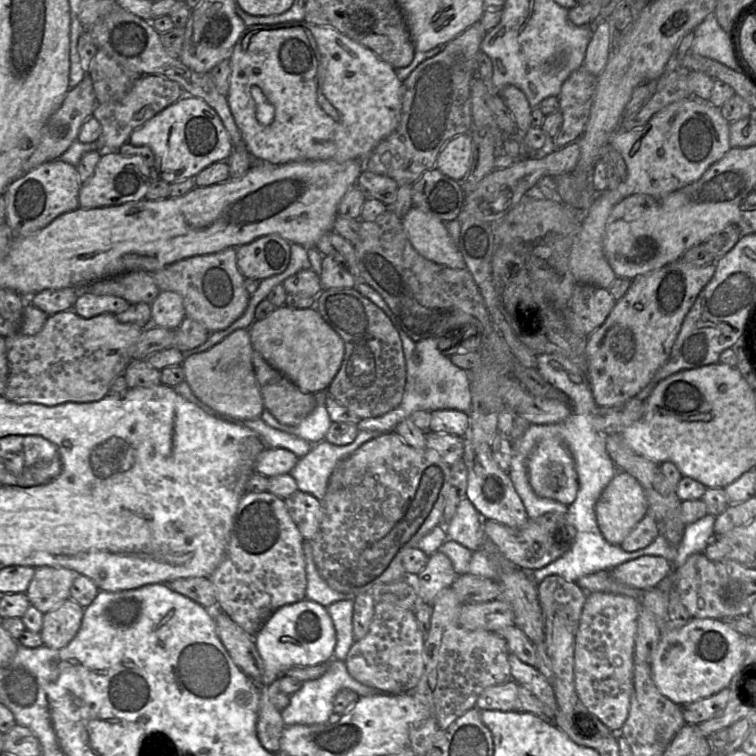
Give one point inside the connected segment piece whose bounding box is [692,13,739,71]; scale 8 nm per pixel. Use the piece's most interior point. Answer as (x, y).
(710, 40)

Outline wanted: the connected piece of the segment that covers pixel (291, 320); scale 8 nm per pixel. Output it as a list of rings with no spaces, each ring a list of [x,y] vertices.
[[[282,305],[266,318],[254,321],[248,330],[253,349],[303,393],[327,390],[339,371],[344,356],[344,342],[315,307],[294,309]]]

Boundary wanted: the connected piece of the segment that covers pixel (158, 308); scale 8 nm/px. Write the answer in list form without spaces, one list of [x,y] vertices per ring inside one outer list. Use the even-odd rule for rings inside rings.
[[[160,291],[151,303],[151,325],[175,330],[185,317],[183,299],[174,291]]]

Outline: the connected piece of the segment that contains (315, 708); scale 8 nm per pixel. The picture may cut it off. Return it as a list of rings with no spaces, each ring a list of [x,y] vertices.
[[[331,659],[326,663],[326,671],[320,678],[303,682],[302,687],[290,696],[288,706],[281,712],[284,725],[309,726],[327,723],[330,715],[334,713],[333,700],[336,694],[343,689],[352,690],[359,697],[368,697],[375,694],[387,694],[359,683],[350,676],[343,661]]]

